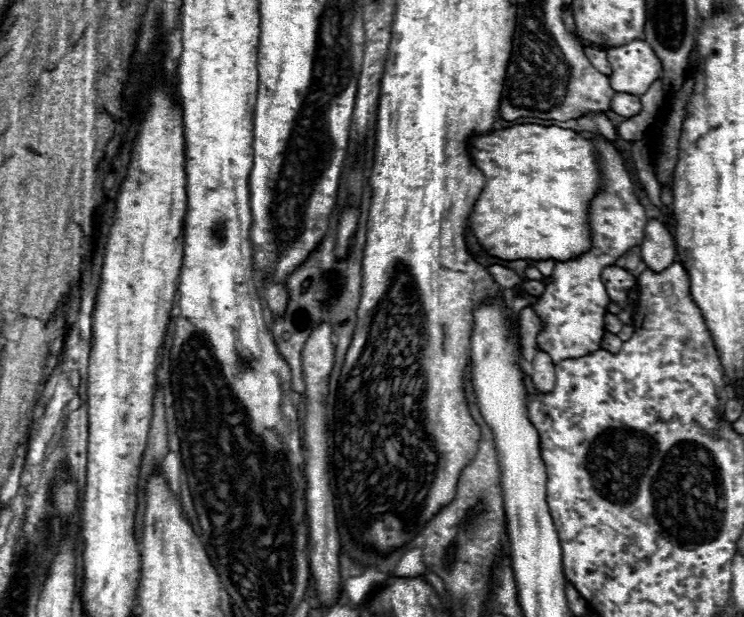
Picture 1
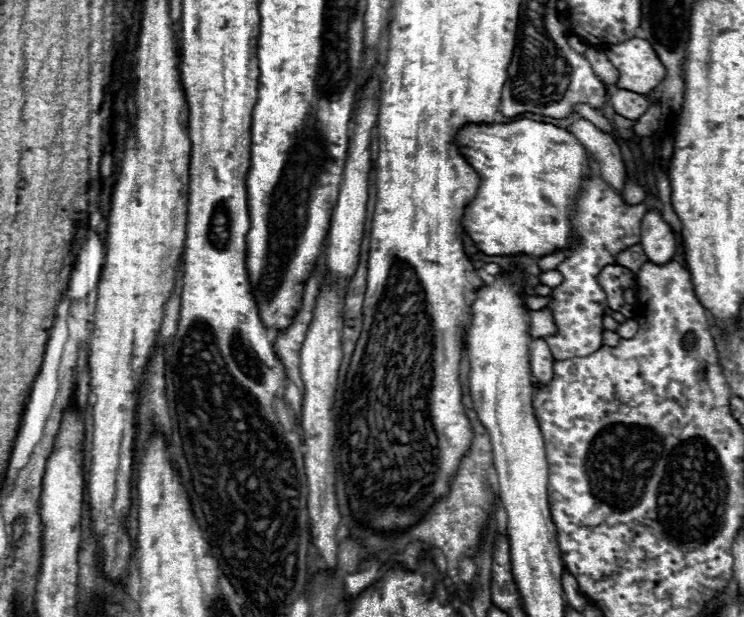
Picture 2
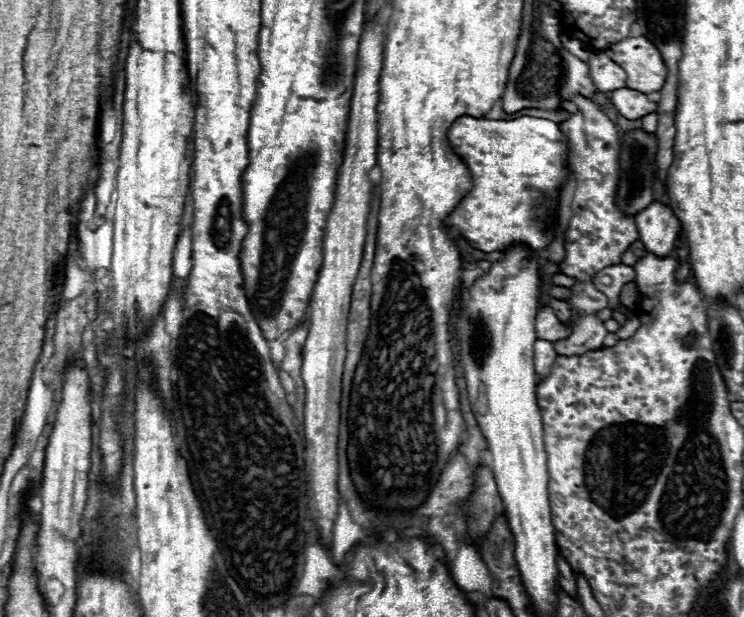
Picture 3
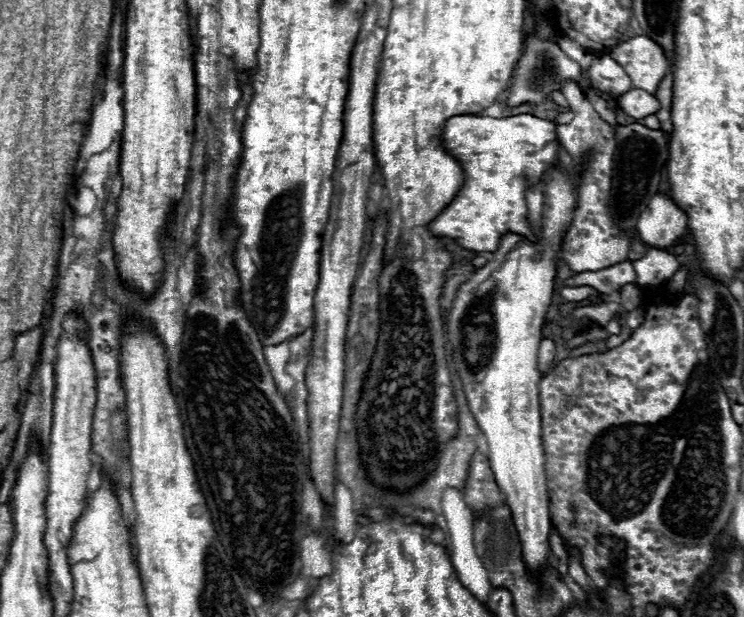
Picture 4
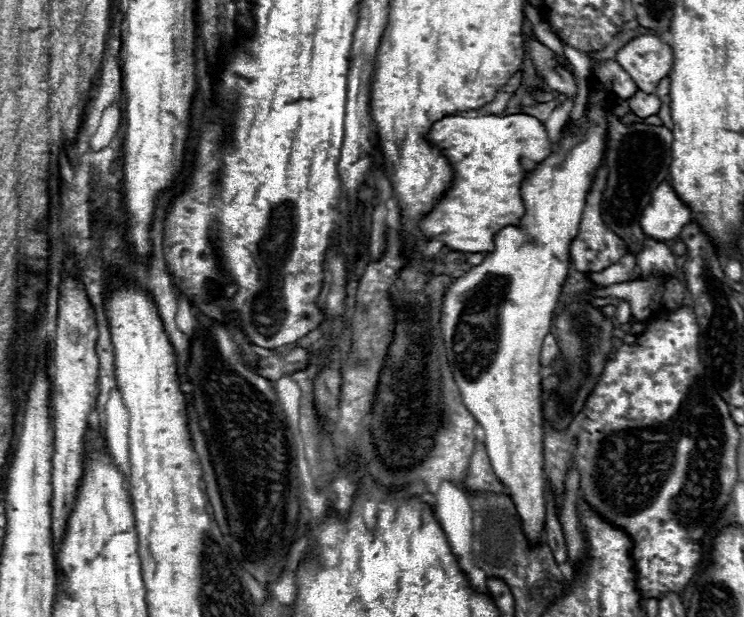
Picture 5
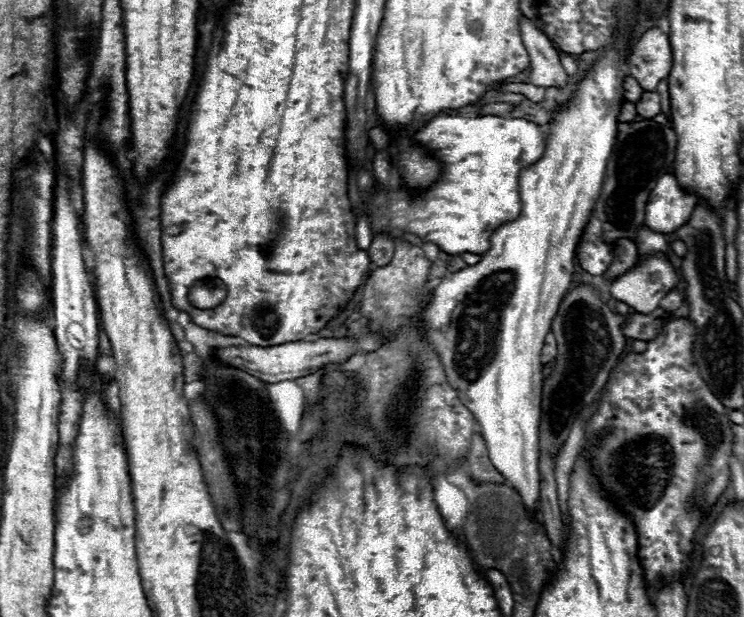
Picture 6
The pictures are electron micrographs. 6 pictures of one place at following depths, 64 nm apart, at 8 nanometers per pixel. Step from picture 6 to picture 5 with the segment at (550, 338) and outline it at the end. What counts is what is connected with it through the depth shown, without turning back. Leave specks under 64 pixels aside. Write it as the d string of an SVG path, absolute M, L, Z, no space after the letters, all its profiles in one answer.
M548 334L548 336L544 338L544 342L542 342L540 364L542 364L542 366L548 366L556 356L558 356L558 344L556 344L554 336L552 336L552 334Z

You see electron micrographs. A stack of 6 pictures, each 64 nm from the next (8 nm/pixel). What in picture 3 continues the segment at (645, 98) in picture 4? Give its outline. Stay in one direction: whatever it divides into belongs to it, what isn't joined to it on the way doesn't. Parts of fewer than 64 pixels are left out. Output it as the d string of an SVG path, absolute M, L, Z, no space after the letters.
M620 88L612 92L612 104L616 106L616 110L628 118L628 120L636 120L642 118L650 112L656 110L656 104L648 100L646 94L630 90L630 88Z

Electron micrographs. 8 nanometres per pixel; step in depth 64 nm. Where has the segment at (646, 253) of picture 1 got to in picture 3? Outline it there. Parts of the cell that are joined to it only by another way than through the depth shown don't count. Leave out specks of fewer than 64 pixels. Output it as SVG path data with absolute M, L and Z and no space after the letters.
M652 202L636 216L636 226L640 232L640 242L650 254L668 256L672 252L680 232L680 220L668 206Z

